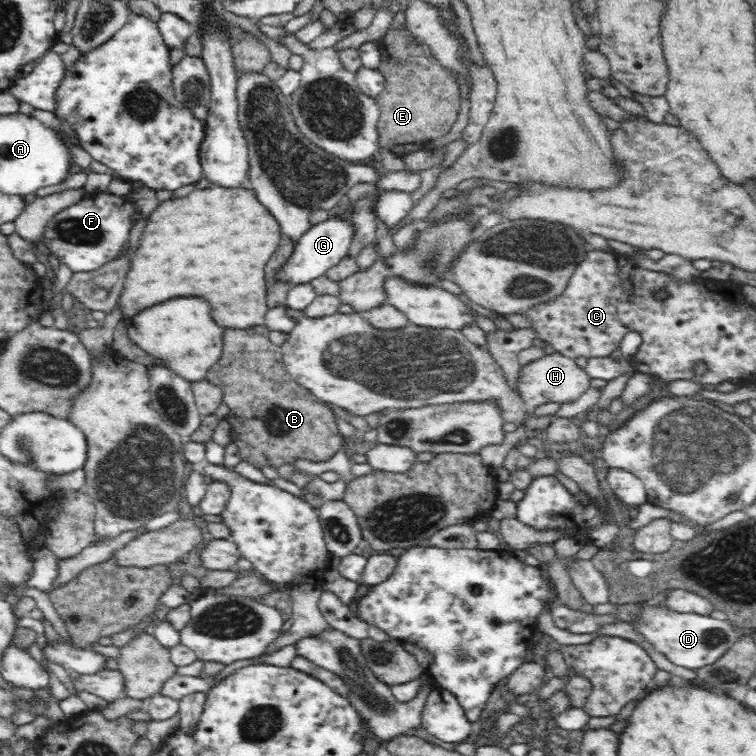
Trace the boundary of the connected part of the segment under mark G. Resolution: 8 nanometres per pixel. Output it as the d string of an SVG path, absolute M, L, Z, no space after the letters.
M330 218L315 225L302 235L299 241L295 242L295 249L290 258L283 264L280 272L276 274L276 280L286 284L306 284L318 276L324 276L326 272L336 266L344 257L348 257L348 251L355 236L354 223L348 220L336 220Z

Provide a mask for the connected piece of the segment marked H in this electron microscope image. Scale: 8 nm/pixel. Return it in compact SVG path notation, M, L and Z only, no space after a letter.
M552 353L521 366L517 390L528 406L536 408L550 402L562 404L576 400L590 387L590 379L589 374L574 359L564 354Z

